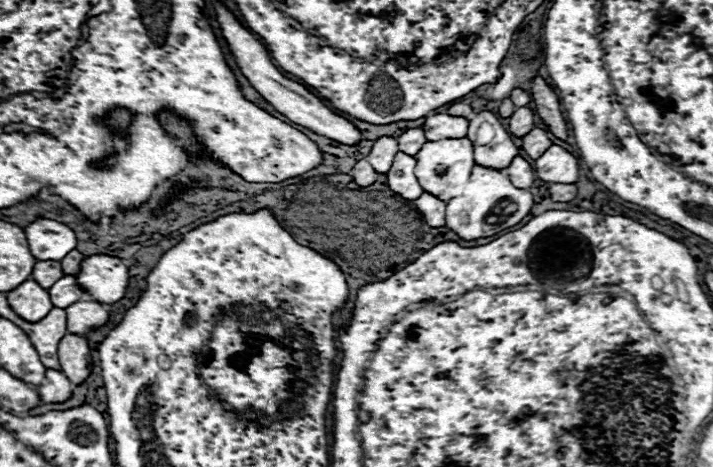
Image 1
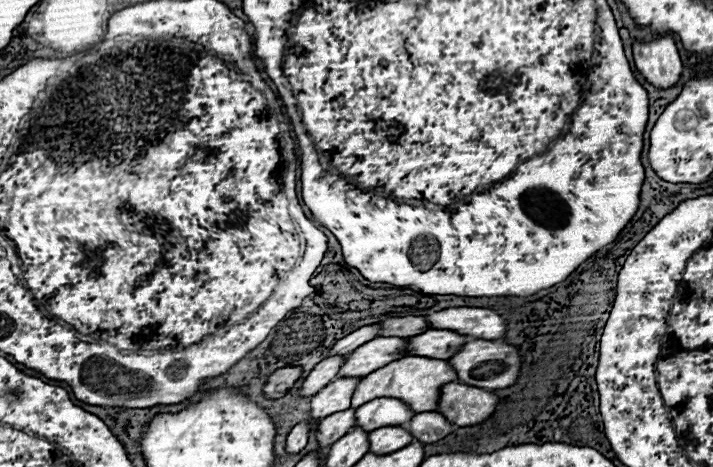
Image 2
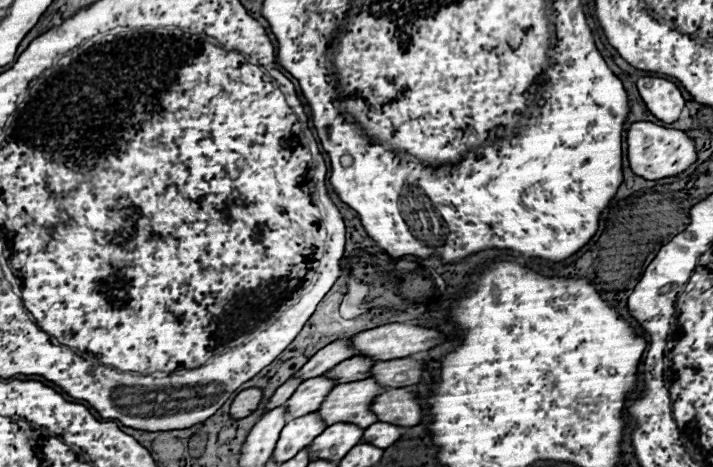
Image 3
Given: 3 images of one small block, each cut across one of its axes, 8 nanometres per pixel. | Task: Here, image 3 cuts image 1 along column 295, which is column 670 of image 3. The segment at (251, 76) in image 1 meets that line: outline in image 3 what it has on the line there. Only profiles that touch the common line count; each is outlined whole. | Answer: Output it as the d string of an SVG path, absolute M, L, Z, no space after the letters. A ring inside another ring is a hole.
M642 76L642 78L638 78L636 86L638 86L642 100L646 102L646 108L656 118L660 118L662 122L678 120L678 116L684 108L684 98L674 82L668 82L664 78Z

